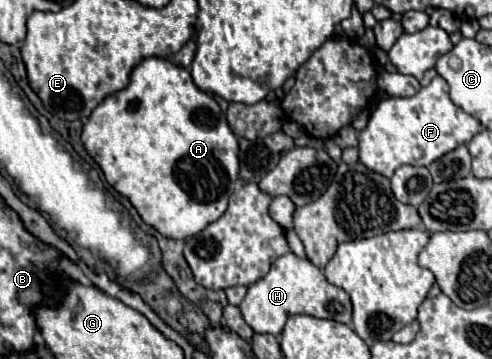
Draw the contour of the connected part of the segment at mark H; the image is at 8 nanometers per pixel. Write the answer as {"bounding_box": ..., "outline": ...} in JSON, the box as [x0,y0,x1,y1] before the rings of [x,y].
{"bounding_box":[240,254,352,336],"outline":[[[286,254],[280,256],[270,272],[256,282],[254,286],[248,288],[246,298],[240,304],[242,316],[246,320],[246,324],[258,332],[258,334],[274,334],[278,336],[284,330],[286,318],[294,316],[294,314],[308,314],[314,318],[330,318],[336,322],[344,322],[350,324],[352,322],[352,304],[350,304],[350,296],[330,284],[324,276],[324,272],[314,266],[310,260],[302,260],[294,254]]]}

